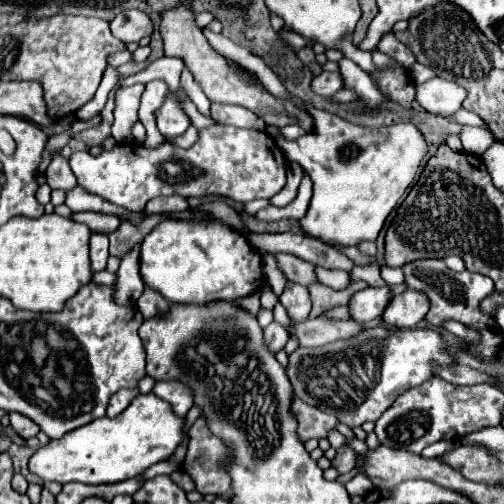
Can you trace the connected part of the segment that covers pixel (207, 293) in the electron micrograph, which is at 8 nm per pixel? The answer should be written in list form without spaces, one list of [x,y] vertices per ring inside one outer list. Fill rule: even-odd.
[[[214,218],[214,222],[164,220],[142,242],[140,274],[144,284],[158,290],[168,302],[192,304],[216,298],[238,300],[262,286],[262,256],[248,240]]]

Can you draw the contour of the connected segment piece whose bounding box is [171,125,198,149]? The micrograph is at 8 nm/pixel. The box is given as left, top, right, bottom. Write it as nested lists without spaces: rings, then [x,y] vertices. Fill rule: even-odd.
[[[191,125],[182,136],[176,137],[171,140],[171,143],[178,147],[187,149],[192,146],[192,144],[194,144],[197,139],[198,129],[195,126]]]

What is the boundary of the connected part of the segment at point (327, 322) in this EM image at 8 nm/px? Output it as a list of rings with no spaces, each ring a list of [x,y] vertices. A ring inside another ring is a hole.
[[[320,316],[316,320],[306,320],[288,326],[290,334],[296,334],[300,340],[300,346],[322,346],[328,342],[344,340],[344,338],[354,338],[360,334],[366,326],[360,322],[352,320],[336,320],[336,318],[326,318]]]

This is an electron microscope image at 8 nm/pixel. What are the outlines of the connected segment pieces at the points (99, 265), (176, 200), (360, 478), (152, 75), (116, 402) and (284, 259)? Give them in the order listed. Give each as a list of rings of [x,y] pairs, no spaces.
[[[92,234],[92,238],[90,238],[92,272],[104,270],[106,260],[108,260],[108,238],[106,238],[106,234]]]
[[[158,196],[146,204],[146,214],[156,212],[182,212],[188,210],[188,202],[182,196]]]
[[[358,474],[358,476],[354,476],[350,482],[346,482],[346,490],[348,490],[350,496],[366,496],[372,488],[374,488],[374,486],[372,486],[370,478],[364,476],[364,474]]]
[[[162,56],[154,62],[150,62],[144,70],[128,76],[122,86],[130,86],[136,82],[150,82],[150,80],[164,80],[168,84],[170,90],[178,90],[180,88],[180,74],[184,70],[184,64],[178,58],[168,58]]]
[[[122,388],[118,390],[112,398],[110,398],[110,404],[108,404],[108,416],[116,416],[120,414],[122,410],[128,408],[128,404],[138,396],[138,388]]]
[[[276,254],[276,258],[278,258],[278,266],[282,268],[282,272],[286,274],[288,280],[298,282],[302,286],[310,286],[310,284],[318,282],[316,272],[314,272],[314,264],[304,262],[292,254]]]

